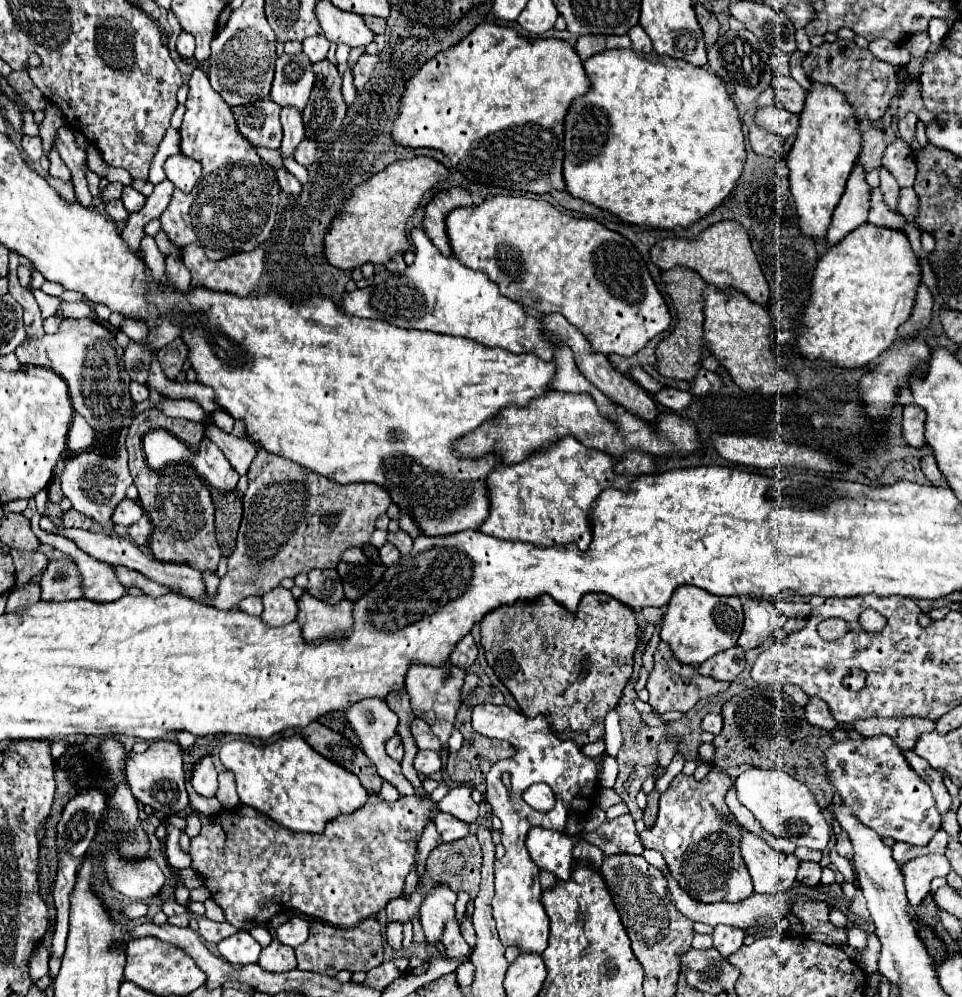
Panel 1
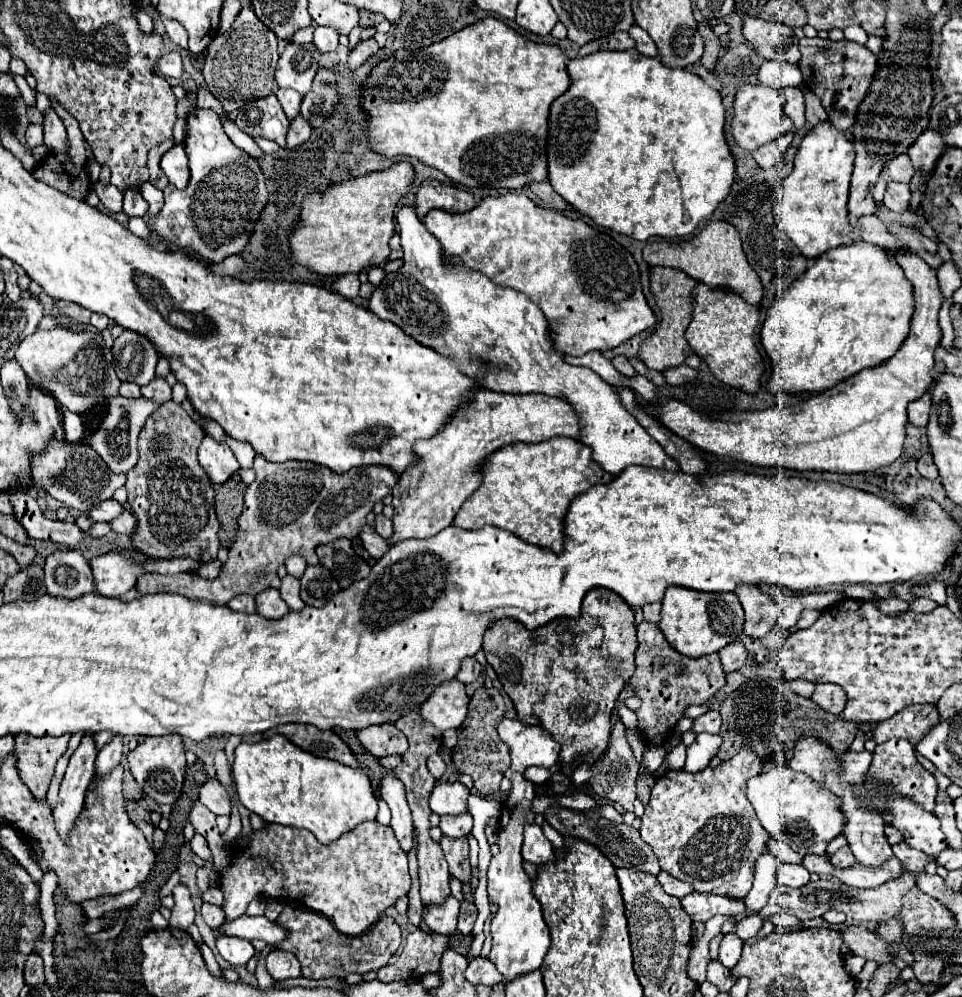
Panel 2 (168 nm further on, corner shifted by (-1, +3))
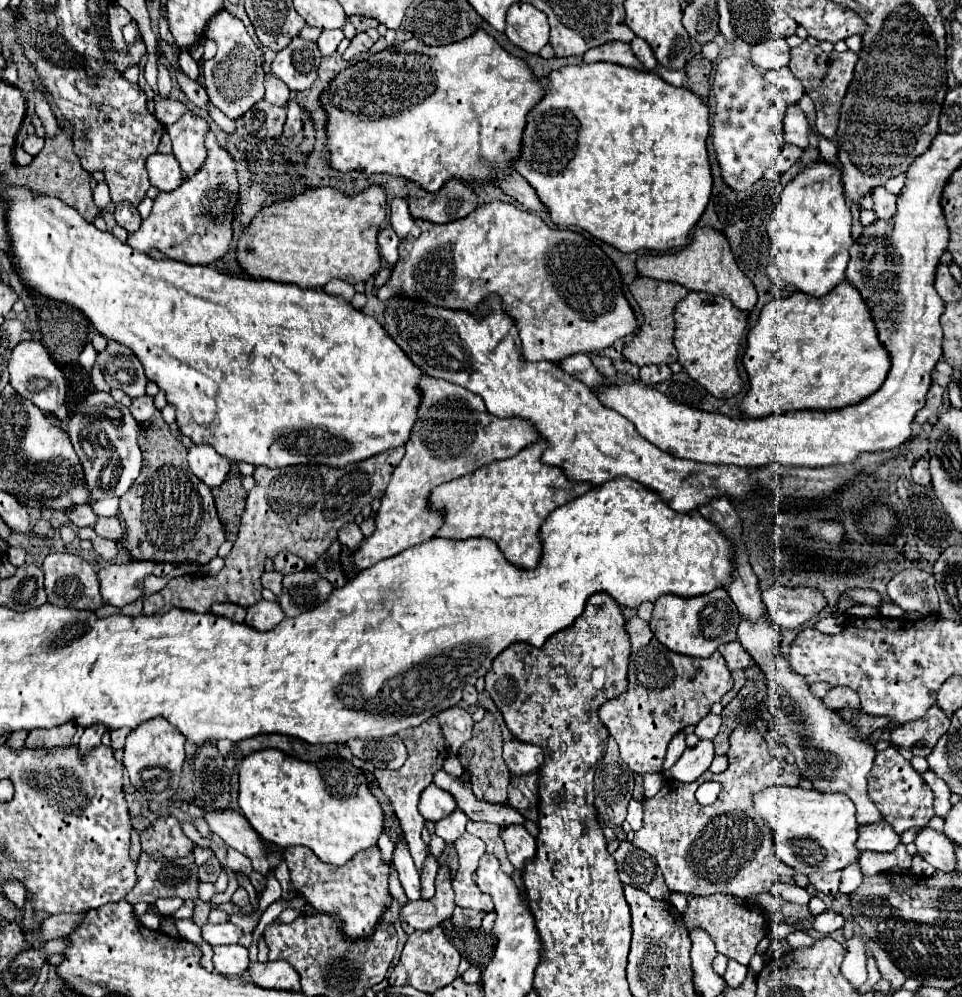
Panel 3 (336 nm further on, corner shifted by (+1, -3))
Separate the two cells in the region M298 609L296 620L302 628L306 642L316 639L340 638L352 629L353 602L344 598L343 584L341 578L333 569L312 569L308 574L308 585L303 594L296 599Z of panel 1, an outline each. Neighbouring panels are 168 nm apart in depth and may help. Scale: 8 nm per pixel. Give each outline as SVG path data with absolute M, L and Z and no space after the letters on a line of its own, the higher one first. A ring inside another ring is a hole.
M336 568L312 569L308 574L306 592L329 606L337 605L344 599L343 584Z
M303 591L296 599L296 620L302 628L306 642L316 639L340 638L352 629L353 602L344 598L337 605L329 606Z

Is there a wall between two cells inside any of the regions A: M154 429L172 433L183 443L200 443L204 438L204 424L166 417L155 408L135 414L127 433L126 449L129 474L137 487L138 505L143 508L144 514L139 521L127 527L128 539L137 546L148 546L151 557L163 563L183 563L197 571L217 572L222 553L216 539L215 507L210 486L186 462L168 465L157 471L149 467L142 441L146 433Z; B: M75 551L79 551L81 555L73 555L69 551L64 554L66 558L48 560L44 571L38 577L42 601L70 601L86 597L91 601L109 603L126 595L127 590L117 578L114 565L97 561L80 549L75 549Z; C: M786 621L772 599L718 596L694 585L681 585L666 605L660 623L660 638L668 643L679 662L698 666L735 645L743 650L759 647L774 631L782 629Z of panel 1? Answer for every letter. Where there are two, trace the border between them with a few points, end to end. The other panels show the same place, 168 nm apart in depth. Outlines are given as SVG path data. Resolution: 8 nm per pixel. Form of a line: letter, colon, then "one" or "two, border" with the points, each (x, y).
A: two, border (144, 514), (147, 515), (151, 525), (148, 545)
B: two, border (67, 557), (76, 564), (77, 570), (80, 573), (83, 596)
C: two, border (742, 598), (743, 626), (736, 641), (737, 644)

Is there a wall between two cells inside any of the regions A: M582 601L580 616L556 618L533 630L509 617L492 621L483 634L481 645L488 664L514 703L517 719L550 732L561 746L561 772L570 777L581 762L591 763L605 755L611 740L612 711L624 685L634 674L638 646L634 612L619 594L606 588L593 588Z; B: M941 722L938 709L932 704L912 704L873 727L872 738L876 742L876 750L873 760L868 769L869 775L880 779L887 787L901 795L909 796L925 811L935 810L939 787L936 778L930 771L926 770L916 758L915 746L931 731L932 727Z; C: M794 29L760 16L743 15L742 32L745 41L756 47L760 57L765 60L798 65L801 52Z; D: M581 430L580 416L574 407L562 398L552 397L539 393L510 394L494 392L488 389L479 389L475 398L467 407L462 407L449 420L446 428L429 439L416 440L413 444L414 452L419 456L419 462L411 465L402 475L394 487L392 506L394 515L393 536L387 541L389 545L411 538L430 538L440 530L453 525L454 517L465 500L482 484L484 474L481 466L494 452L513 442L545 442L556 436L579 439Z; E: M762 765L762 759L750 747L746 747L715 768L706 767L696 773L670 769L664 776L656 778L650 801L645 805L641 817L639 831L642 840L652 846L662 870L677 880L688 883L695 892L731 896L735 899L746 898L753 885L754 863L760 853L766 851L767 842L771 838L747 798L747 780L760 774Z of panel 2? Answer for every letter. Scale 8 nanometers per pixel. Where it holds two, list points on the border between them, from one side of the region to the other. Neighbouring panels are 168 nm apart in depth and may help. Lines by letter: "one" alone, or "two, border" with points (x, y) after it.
A: one
B: two, border (876, 744), (882, 743), (891, 737), (898, 737), (907, 739), (914, 746)
C: one
D: one
E: one

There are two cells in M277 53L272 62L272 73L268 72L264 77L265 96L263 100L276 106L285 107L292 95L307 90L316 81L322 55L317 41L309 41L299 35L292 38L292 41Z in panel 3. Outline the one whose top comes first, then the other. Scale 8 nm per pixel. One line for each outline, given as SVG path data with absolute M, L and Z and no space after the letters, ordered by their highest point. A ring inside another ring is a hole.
M298 35L277 53L271 66L272 74L280 78L293 95L310 88L316 81L322 58L317 41Z
M270 72L265 74L264 89L265 96L263 100L270 102L270 104L275 104L276 106L285 107L293 95L282 80Z

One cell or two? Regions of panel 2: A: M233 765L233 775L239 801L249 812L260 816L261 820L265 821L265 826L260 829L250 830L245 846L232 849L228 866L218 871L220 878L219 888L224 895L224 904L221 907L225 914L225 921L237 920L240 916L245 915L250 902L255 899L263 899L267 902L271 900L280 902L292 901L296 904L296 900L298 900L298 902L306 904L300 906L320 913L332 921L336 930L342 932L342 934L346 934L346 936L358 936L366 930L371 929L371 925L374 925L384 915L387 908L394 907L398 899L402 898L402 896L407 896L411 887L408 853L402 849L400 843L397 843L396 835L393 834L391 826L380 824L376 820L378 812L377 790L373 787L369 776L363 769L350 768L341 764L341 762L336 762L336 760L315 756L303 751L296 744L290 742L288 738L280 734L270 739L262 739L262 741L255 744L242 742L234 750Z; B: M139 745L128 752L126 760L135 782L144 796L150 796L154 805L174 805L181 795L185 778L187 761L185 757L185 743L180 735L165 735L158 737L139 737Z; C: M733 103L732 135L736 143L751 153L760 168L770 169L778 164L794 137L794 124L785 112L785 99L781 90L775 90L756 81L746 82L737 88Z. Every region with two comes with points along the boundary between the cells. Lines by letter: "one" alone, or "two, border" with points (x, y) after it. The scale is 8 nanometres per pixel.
A: two, border (375, 819), (365, 819), (329, 843), (322, 843), (308, 829), (265, 822)
B: one
C: two, border (793, 132), (786, 132), (772, 141), (759, 145), (750, 152)

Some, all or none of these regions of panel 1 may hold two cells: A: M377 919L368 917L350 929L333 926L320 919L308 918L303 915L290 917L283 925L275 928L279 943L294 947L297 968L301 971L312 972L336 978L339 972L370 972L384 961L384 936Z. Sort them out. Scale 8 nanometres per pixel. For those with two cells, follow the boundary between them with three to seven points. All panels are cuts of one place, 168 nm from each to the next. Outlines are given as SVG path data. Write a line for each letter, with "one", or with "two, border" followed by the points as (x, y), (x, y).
A: two, border (308, 918), (307, 938), (294, 948)

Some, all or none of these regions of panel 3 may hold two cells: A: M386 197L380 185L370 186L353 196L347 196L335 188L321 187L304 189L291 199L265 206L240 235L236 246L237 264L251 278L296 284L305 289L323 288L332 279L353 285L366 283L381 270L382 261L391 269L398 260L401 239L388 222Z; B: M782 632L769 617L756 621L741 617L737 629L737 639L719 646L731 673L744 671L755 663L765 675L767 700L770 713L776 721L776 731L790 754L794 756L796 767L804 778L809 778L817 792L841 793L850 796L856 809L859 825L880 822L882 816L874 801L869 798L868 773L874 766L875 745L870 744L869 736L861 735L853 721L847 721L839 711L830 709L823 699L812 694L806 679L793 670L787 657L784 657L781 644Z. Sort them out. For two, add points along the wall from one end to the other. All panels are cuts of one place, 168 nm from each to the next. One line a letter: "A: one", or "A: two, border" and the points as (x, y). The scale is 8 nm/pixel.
A: two, border (388, 222), (377, 233), (376, 237), (378, 252), (382, 260)
B: two, border (738, 639), (739, 644), (752, 658), (753, 662)

